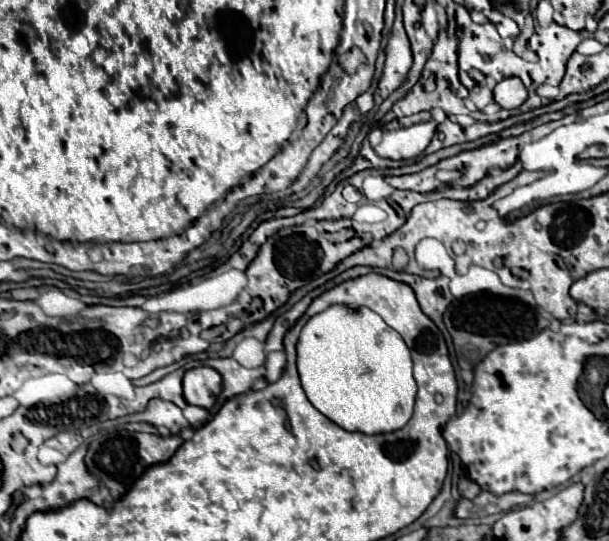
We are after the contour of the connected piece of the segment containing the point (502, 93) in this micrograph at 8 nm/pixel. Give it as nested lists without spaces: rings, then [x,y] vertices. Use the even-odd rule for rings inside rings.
[[[507,77],[495,87],[495,101],[503,109],[517,109],[527,99],[527,89],[519,77]]]

